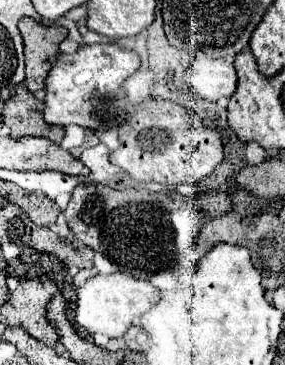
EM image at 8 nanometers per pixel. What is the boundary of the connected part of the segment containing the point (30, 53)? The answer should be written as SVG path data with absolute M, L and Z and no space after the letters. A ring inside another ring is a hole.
M23 18L19 22L19 30L25 40L27 86L31 92L37 92L43 88L45 76L59 54L59 44L67 38L67 28L43 26L33 18Z

